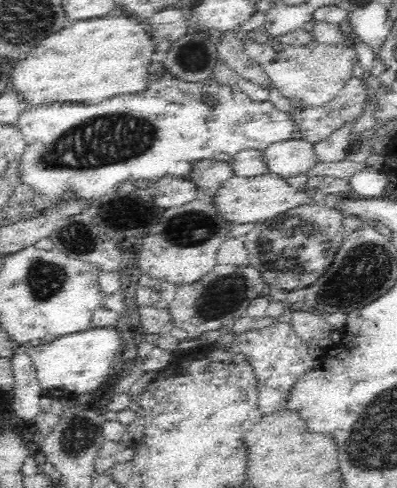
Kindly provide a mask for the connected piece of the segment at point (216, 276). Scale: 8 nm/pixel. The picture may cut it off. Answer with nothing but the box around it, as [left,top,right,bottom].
[167,263,269,338]

